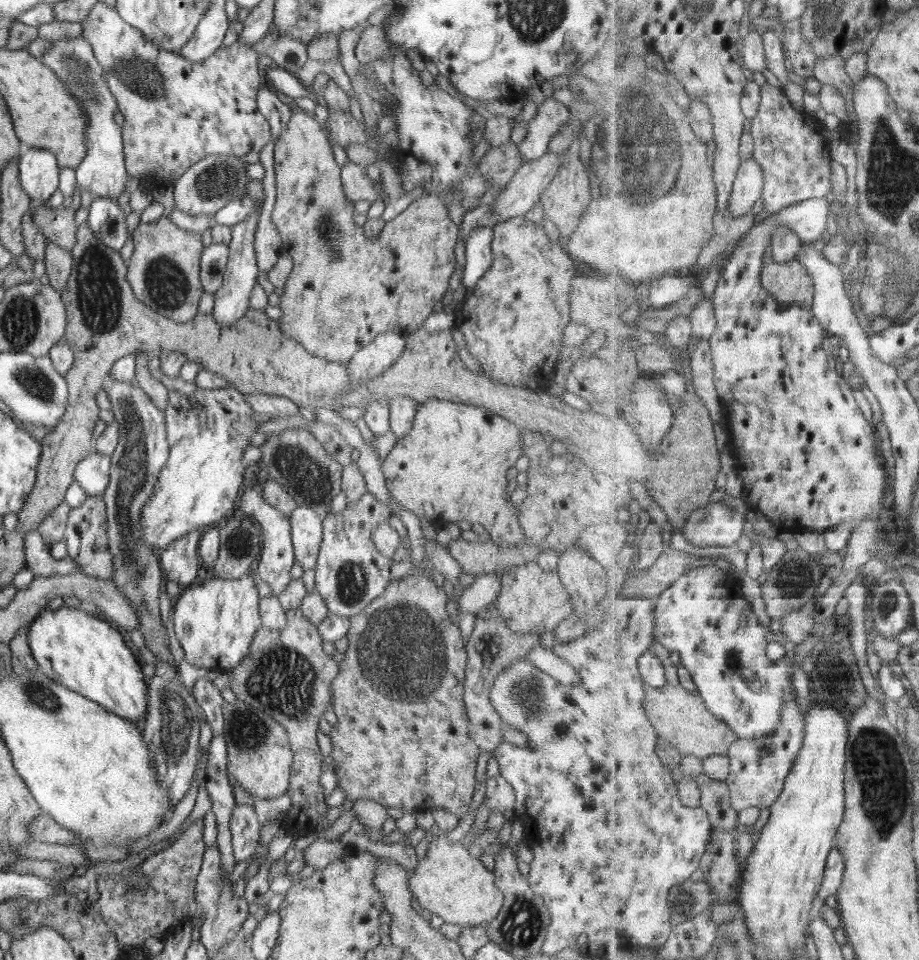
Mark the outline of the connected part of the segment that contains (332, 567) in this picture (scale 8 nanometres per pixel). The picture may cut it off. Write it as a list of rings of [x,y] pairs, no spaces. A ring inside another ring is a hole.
[[[367,491],[354,506],[346,507],[338,514],[328,512],[323,516],[323,539],[314,568],[315,591],[324,600],[330,613],[356,618],[357,614],[386,591],[390,581],[397,580],[397,576],[405,576],[410,570],[410,563],[403,564],[385,557],[373,543],[372,532],[390,518],[389,514],[389,508],[382,506]]]

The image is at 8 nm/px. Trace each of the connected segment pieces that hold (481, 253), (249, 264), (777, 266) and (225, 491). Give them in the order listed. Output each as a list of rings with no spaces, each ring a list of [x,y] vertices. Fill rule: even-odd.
[[[493,226],[476,227],[466,239],[463,286],[472,288],[492,267]]]
[[[261,210],[260,213],[254,211],[253,215],[248,215],[240,223],[231,227],[229,259],[224,280],[222,286],[212,294],[212,302],[215,304],[212,315],[214,315],[217,323],[225,327],[234,325],[238,319],[244,316],[246,310],[250,308],[250,292],[252,292],[252,288],[257,283],[259,273],[256,252],[254,252],[254,243],[260,215]]]
[[[769,258],[763,271],[763,283],[786,304],[798,302],[812,307],[816,300],[817,282],[800,258],[776,262]]]
[[[225,387],[218,389],[197,389],[194,394],[182,394],[168,389],[168,402],[165,408],[167,441],[169,458],[162,471],[158,473],[158,483],[154,487],[154,495],[142,507],[143,542],[157,555],[167,544],[182,535],[198,530],[206,525],[221,524],[234,514],[239,502],[240,491],[246,480],[246,463],[242,462],[244,450],[250,445],[250,438],[257,432],[258,421],[252,416],[253,408],[247,401],[247,395],[237,388]]]

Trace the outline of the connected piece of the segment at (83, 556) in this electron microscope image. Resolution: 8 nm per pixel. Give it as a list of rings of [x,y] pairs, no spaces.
[[[103,495],[86,496],[86,500],[79,508],[70,510],[67,526],[64,532],[68,554],[74,563],[79,564],[82,573],[98,578],[110,580],[113,578],[113,556],[109,551],[108,537],[105,535],[108,524],[106,504]]]

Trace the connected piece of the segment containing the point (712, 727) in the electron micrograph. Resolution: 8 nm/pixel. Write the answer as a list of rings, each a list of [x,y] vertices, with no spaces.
[[[682,683],[664,687],[648,685],[646,690],[645,707],[661,738],[676,744],[685,756],[695,755],[702,759],[715,755],[730,756],[730,750],[740,736],[730,724],[710,710],[702,694],[692,692]]]

